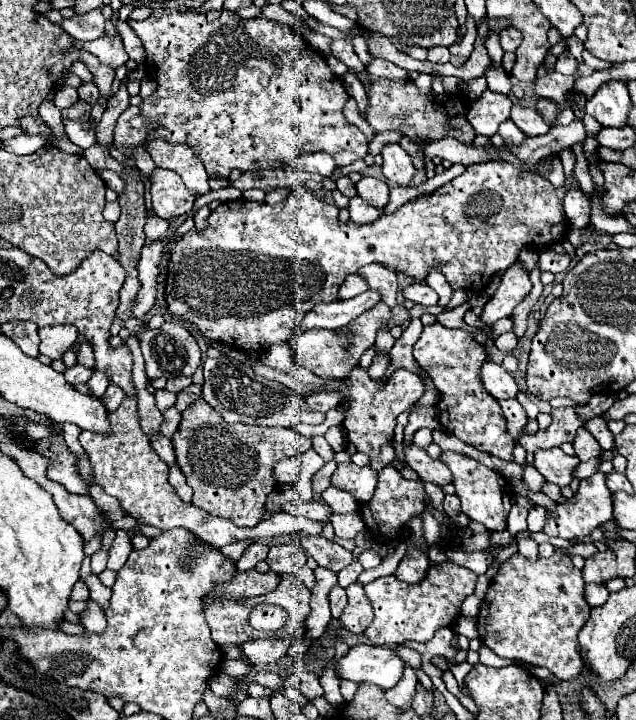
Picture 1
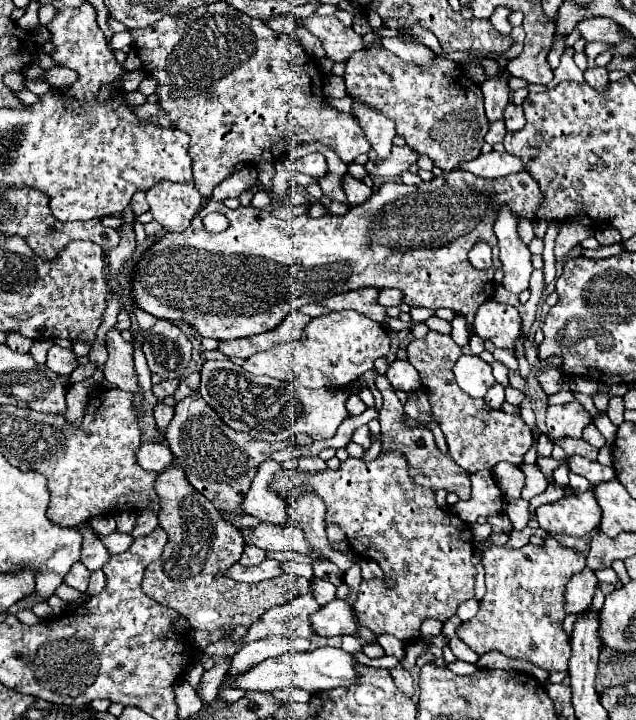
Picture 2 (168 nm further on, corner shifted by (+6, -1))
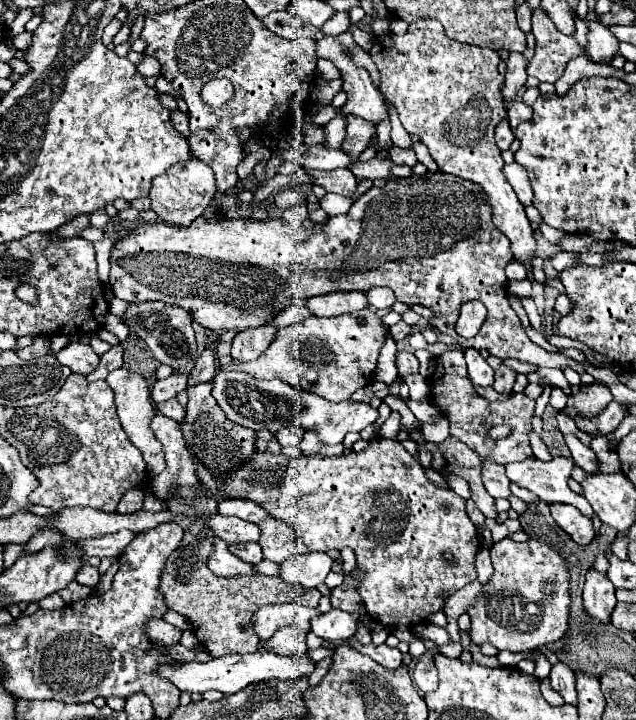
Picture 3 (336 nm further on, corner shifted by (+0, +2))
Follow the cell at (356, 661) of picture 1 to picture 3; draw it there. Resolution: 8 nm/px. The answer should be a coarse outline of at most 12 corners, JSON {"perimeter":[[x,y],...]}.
{"perimeter":[[228,654],[158,666],[180,692],[234,694],[252,682],[304,678],[310,658]]}

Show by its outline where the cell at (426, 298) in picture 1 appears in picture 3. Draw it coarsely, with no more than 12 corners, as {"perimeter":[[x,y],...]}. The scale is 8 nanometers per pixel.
{"perimeter":[[370,288],[366,298],[374,308],[390,308],[394,294],[388,288]]}

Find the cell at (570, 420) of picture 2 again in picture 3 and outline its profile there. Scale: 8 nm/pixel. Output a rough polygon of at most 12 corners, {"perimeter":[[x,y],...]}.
{"perimeter":[[600,380],[580,386],[564,412],[572,418],[600,414],[612,394]]}

